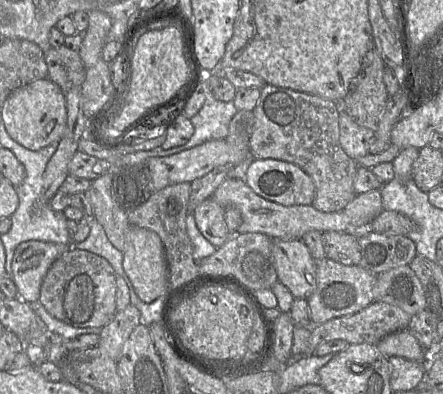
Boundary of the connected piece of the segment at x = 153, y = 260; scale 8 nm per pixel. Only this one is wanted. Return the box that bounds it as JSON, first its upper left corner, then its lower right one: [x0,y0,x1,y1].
[123,225,168,303]

